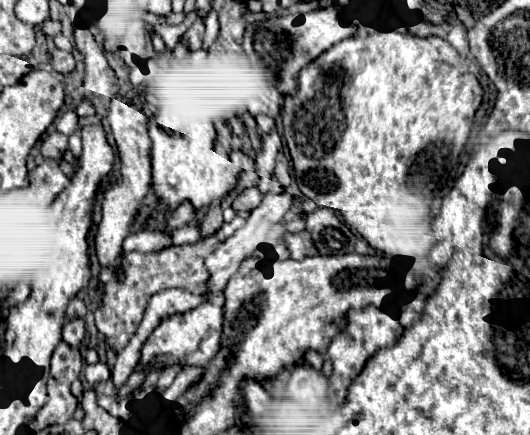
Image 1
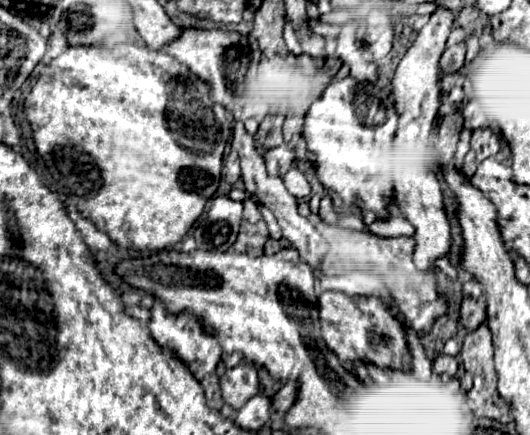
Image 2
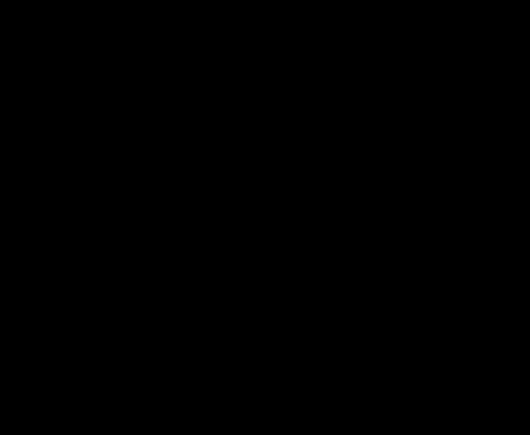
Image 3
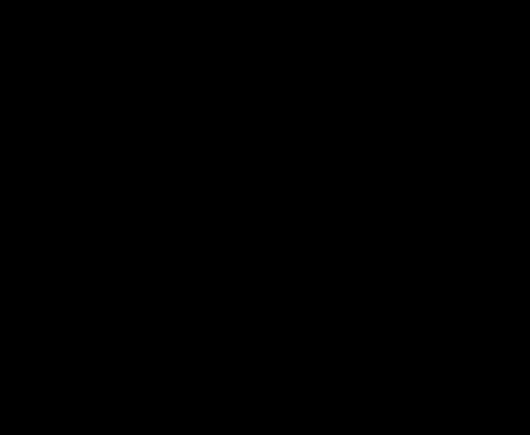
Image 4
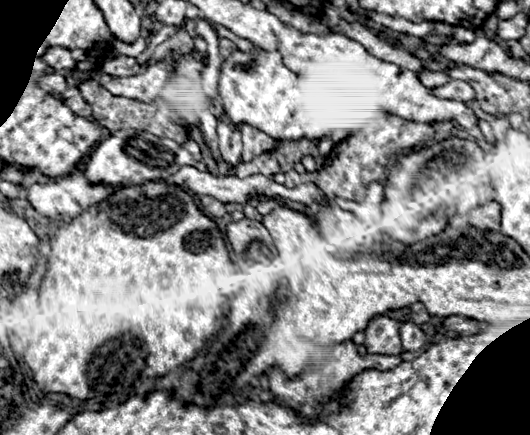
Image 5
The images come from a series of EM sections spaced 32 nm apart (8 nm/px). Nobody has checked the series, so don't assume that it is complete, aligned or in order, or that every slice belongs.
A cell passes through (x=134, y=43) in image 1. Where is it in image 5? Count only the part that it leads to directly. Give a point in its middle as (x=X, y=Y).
(x=172, y=12)

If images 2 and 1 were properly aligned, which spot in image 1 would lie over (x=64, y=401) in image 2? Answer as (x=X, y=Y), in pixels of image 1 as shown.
(x=499, y=404)

